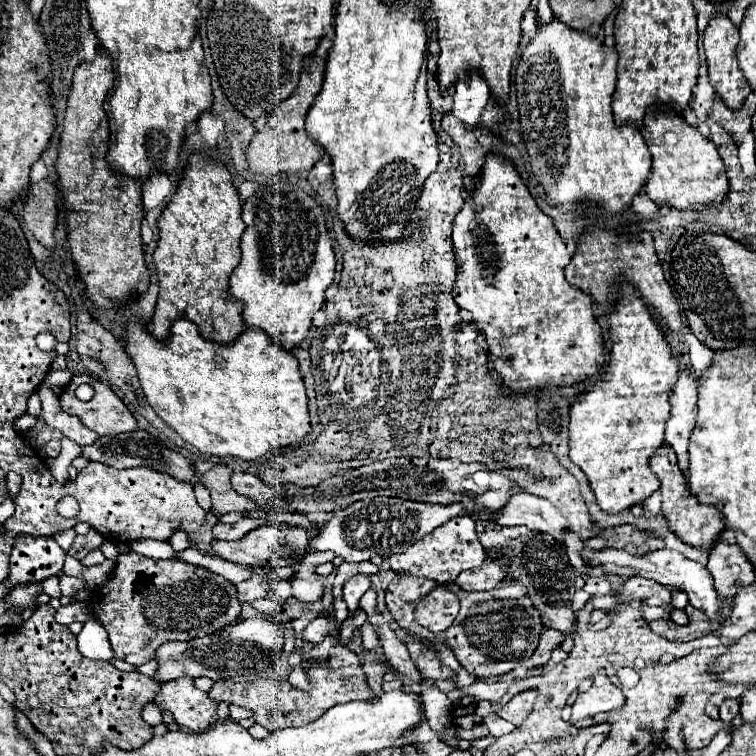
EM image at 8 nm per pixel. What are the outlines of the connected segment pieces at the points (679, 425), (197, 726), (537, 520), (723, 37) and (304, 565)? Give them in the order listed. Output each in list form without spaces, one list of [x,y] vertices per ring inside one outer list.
[[[682,370],[670,396],[672,416],[666,424],[666,442],[678,456],[680,470],[688,478],[688,440],[696,426],[696,378]]]
[[[190,676],[160,684],[152,702],[160,710],[172,712],[176,724],[194,732],[204,732],[216,722],[218,702],[208,698],[208,692],[198,690]]]
[[[516,492],[516,496],[504,506],[504,512],[484,512],[484,508],[476,508],[472,518],[488,518],[500,526],[524,524],[530,530],[548,532],[556,540],[562,540],[562,532],[568,528],[568,522],[554,504],[526,492]]]
[[[714,14],[708,22],[708,28],[704,32],[704,52],[706,52],[706,60],[708,60],[708,76],[710,76],[710,84],[714,86],[716,94],[720,96],[720,100],[732,110],[740,110],[744,106],[746,96],[752,92],[748,80],[744,80],[744,74],[738,68],[738,60],[736,60],[736,44],[738,44],[738,28],[724,16],[724,14]]]
[[[308,552],[304,556],[304,560],[298,564],[296,576],[292,576],[292,580],[290,580],[294,598],[304,600],[304,602],[314,602],[314,600],[318,600],[322,596],[326,578],[324,576],[318,576],[314,572],[314,568],[318,564],[330,562],[332,558],[334,558],[332,552]]]

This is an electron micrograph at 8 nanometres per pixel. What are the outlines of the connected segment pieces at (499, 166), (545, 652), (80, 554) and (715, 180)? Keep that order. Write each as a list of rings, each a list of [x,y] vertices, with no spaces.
[[[488,156],[478,178],[476,178],[476,188],[474,192],[466,198],[464,208],[456,214],[454,218],[454,260],[456,260],[456,282],[454,282],[454,290],[452,296],[456,300],[458,306],[462,306],[464,310],[468,310],[472,314],[472,322],[478,326],[478,332],[486,338],[488,344],[488,356],[492,356],[490,364],[494,368],[494,372],[500,376],[502,386],[514,390],[514,392],[528,392],[528,390],[536,390],[536,388],[546,388],[548,384],[556,384],[556,386],[574,386],[594,374],[598,374],[600,366],[604,364],[604,338],[600,332],[600,324],[592,314],[592,300],[578,288],[570,286],[564,278],[564,268],[570,264],[570,254],[566,250],[566,242],[558,236],[552,218],[546,216],[534,202],[534,198],[530,196],[530,192],[526,190],[526,184],[522,182],[522,178],[518,176],[514,164],[506,158],[500,156]]]
[[[546,628],[546,630],[542,632],[542,636],[540,636],[540,644],[538,644],[538,648],[536,648],[536,652],[534,652],[532,658],[534,658],[534,660],[548,660],[550,652],[552,652],[556,646],[560,646],[560,642],[562,642],[562,632]]]
[[[90,528],[90,532],[88,532],[88,534],[84,534],[84,536],[76,536],[74,544],[70,546],[70,550],[68,550],[66,554],[68,554],[68,556],[72,556],[72,558],[76,558],[76,560],[82,560],[90,550],[98,548],[102,542],[104,542],[102,534],[100,534],[100,532],[96,532],[94,528]]]
[[[648,110],[640,132],[644,132],[644,140],[652,154],[652,174],[644,188],[652,202],[676,210],[702,212],[726,200],[728,178],[718,150],[696,128],[688,126],[682,116],[674,110]]]

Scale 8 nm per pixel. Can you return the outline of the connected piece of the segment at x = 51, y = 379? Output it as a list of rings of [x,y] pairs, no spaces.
[[[50,370],[50,372],[46,374],[46,378],[44,378],[44,384],[46,384],[48,388],[64,386],[64,384],[70,382],[70,378],[72,378],[72,374],[70,374],[68,370]]]

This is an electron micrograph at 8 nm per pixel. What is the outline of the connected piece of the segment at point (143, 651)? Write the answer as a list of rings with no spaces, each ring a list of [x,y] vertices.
[[[128,552],[128,554],[120,554],[116,558],[116,568],[110,576],[110,580],[102,586],[98,586],[88,602],[90,602],[90,610],[92,616],[96,620],[100,620],[100,624],[104,624],[108,636],[110,636],[110,644],[114,650],[114,656],[130,662],[134,666],[140,666],[148,660],[152,660],[156,648],[168,640],[194,640],[206,634],[216,634],[220,632],[224,626],[236,622],[238,614],[240,614],[240,602],[236,598],[236,586],[194,564],[186,564],[180,560],[154,560],[148,556],[140,556],[136,552]]]

